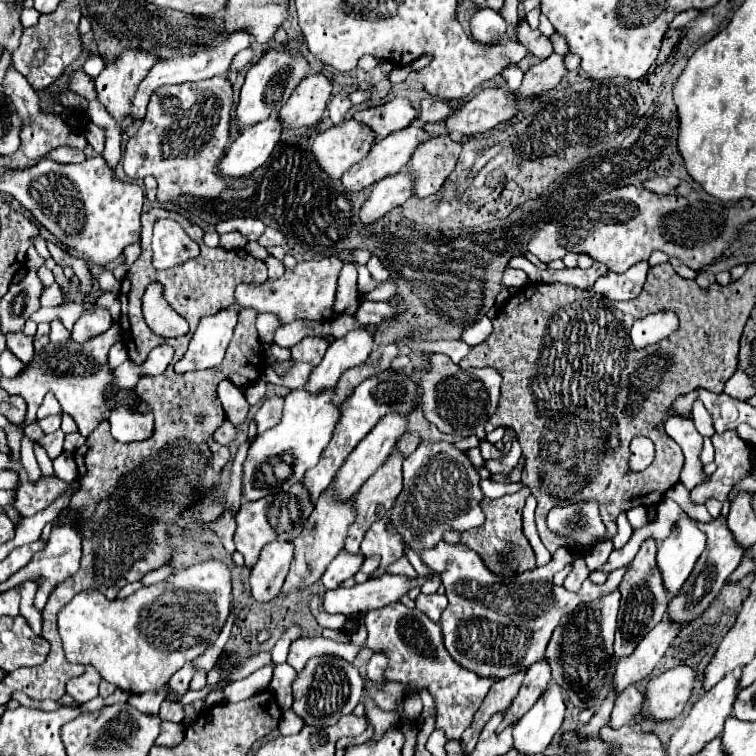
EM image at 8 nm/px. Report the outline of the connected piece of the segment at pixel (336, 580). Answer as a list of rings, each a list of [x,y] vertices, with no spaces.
[[[340,550],[340,554],[330,562],[330,566],[326,568],[324,576],[322,576],[322,582],[328,590],[334,590],[342,584],[342,580],[346,578],[352,578],[360,566],[364,562],[364,554],[362,552],[346,552],[346,550]]]

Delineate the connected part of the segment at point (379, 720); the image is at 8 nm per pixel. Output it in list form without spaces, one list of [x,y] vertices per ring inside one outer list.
[[[364,698],[364,702],[366,702],[366,718],[374,726],[374,740],[376,740],[398,720],[398,712],[382,710],[380,706],[374,704],[372,698]]]

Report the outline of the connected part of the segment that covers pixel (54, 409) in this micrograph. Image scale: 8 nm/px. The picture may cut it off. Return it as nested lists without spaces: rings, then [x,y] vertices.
[[[52,392],[46,394],[42,406],[38,408],[38,420],[40,420],[40,418],[46,418],[46,416],[50,416],[50,414],[62,414],[62,408],[60,408],[60,404],[58,404],[58,400],[54,398]]]

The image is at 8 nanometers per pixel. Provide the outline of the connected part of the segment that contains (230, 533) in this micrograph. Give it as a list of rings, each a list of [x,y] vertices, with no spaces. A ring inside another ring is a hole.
[[[224,507],[222,518],[212,523],[210,530],[216,532],[224,548],[227,549],[229,553],[232,554],[236,551],[233,539],[236,530],[236,521],[235,515],[232,514],[229,508]]]

